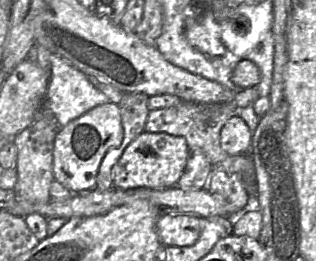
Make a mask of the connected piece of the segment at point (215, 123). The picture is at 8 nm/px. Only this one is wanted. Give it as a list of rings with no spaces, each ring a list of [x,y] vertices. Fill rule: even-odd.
[[[181,100],[169,108],[150,110],[145,131],[184,137],[189,149],[200,149],[213,167],[219,166],[229,173],[239,174],[249,192],[255,194],[255,169],[252,157],[249,153],[229,155],[222,149],[220,143],[221,129],[232,116],[236,115],[237,108],[234,103],[194,103]]]

